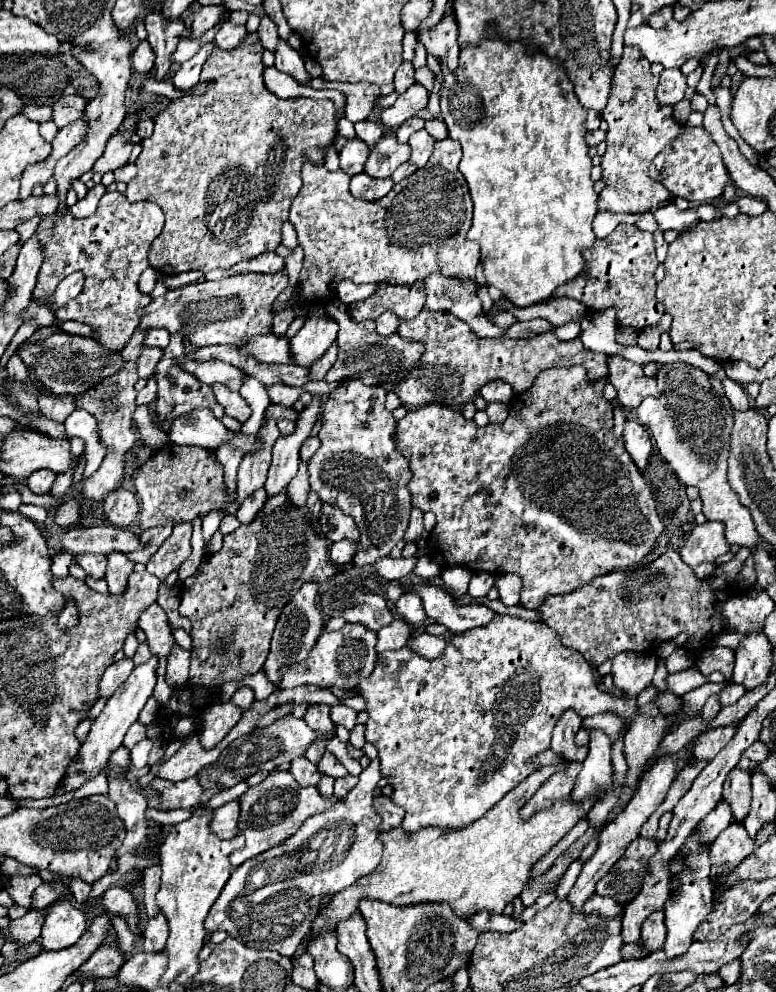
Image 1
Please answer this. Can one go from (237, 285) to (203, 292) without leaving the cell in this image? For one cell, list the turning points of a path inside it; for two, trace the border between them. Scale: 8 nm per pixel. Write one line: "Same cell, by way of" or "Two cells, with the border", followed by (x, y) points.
Same cell, by way of (216, 292)

